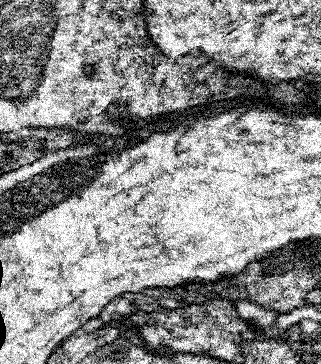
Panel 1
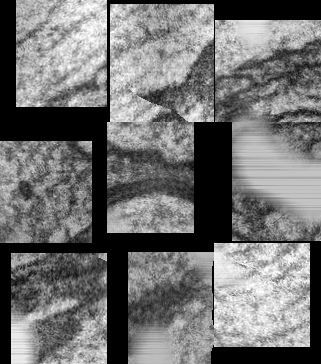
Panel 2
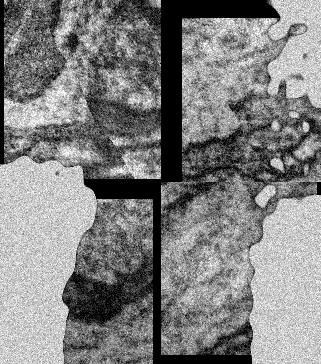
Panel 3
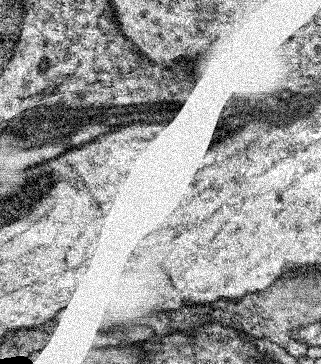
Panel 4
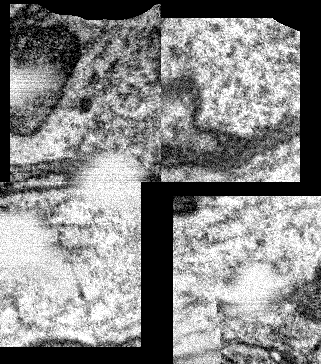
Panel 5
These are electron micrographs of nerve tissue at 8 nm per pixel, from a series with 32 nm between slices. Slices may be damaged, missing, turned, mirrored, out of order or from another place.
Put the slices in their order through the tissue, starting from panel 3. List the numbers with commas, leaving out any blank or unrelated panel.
3, 5, 4, 2, 1

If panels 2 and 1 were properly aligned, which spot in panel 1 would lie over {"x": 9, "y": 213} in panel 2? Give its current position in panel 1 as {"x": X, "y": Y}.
{"x": 63, "y": 89}

